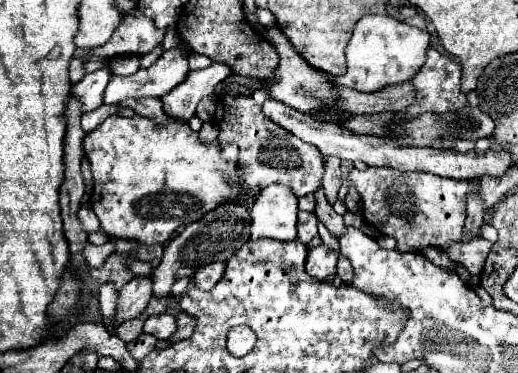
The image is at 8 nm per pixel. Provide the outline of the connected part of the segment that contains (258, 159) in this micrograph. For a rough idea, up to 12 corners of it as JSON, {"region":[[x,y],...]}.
{"region":[[225,94],[213,116],[237,144],[249,198],[277,182],[313,194],[323,156],[263,116],[253,96]]}

